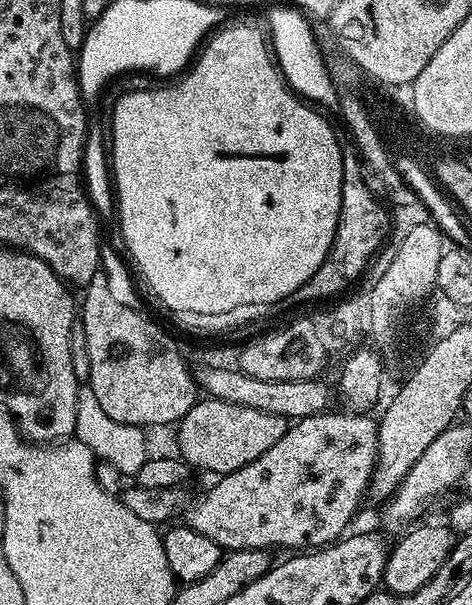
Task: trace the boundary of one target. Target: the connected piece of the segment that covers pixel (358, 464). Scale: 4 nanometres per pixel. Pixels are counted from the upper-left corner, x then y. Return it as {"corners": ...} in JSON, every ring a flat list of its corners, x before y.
{"corners":[[328,410,316,416,294,421,281,442,273,442,261,458,253,458,241,470,224,472,204,496,188,503,185,508,186,527,205,534,227,552,250,548,291,548,287,550,318,550,334,544,348,531,347,523,355,516,375,473,379,425,367,414,350,410]]}

